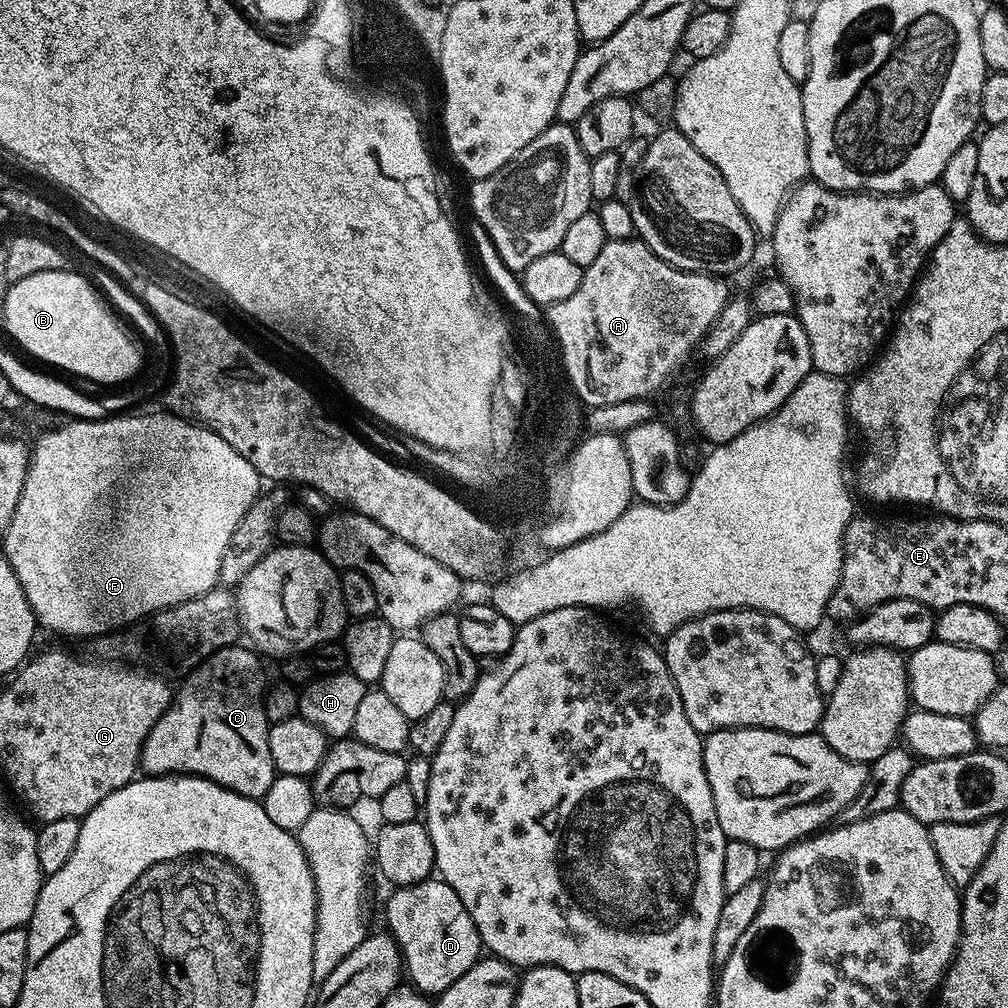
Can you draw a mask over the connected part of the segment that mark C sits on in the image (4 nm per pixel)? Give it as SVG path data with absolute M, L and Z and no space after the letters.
M240 647L220 649L183 677L184 685L173 695L172 705L158 720L154 730L150 730L140 751L140 768L147 775L201 776L252 800L260 800L270 790L278 773L270 758L270 721L264 712L266 683L264 672L260 669L261 657L251 647Z

